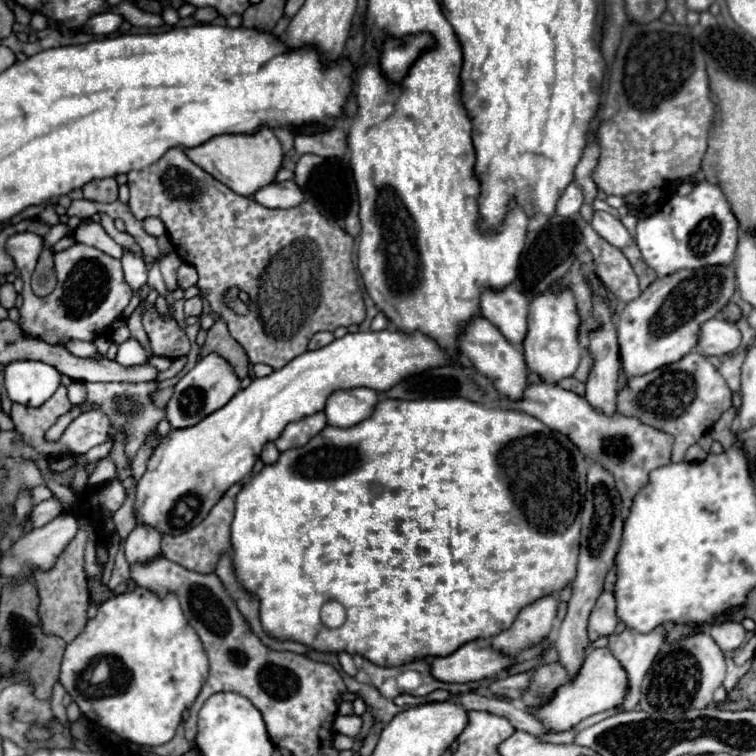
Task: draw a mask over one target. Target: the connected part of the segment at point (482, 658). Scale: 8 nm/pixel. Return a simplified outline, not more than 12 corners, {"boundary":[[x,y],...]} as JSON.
{"boundary":[[487,640],[431,660],[431,676],[449,684],[503,674],[513,660]]}

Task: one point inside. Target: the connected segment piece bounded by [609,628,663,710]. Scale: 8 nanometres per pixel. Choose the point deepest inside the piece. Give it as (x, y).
(636, 652)

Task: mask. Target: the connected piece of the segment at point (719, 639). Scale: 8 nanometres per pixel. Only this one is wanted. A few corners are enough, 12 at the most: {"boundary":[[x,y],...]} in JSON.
{"boundary":[[739,622],[707,624],[703,630],[719,648],[739,648],[745,628]]}

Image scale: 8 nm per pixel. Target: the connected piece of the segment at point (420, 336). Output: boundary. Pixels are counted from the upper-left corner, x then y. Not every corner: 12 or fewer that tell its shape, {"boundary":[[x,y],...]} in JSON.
{"boundary":[[355,332],[253,378],[153,450],[137,520],[197,526],[337,390],[451,364],[423,332]]}

